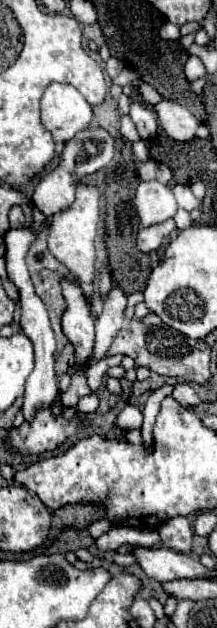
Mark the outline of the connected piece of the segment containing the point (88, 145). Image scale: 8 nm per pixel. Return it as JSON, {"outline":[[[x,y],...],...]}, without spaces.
{"outline":[[[85,128],[85,130],[77,132],[75,138],[65,144],[63,154],[59,158],[59,166],[55,170],[47,172],[45,176],[41,176],[41,180],[35,184],[33,204],[47,218],[65,210],[69,204],[73,204],[75,188],[83,180],[83,176],[89,176],[89,174],[97,172],[99,168],[109,166],[113,162],[113,154],[115,154],[115,140],[111,138],[111,134],[107,130],[103,130],[103,128]]]}

